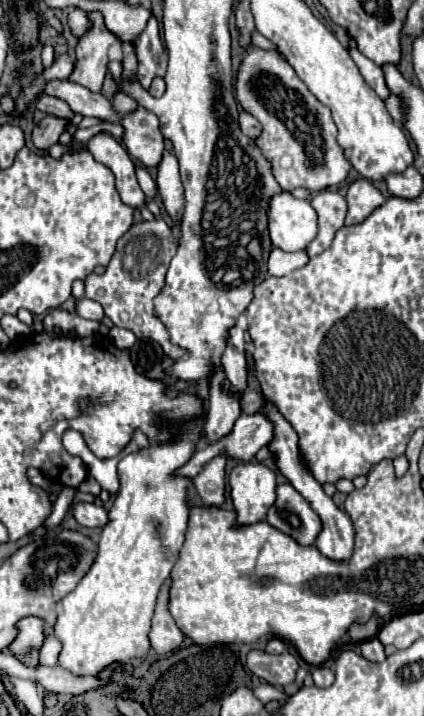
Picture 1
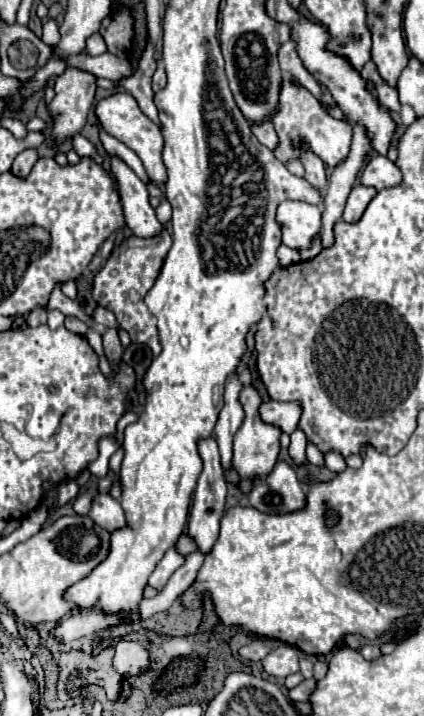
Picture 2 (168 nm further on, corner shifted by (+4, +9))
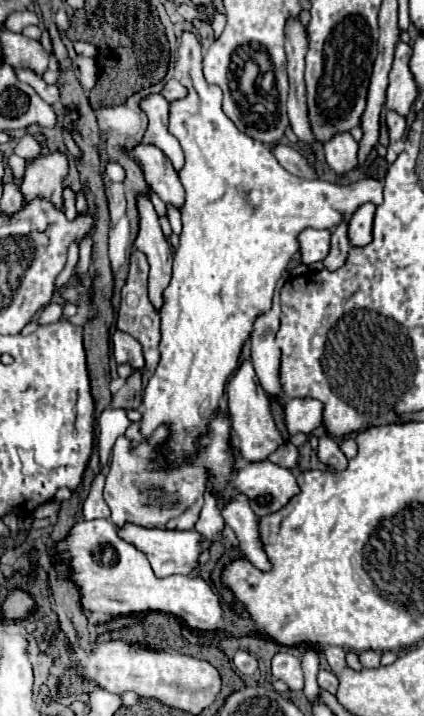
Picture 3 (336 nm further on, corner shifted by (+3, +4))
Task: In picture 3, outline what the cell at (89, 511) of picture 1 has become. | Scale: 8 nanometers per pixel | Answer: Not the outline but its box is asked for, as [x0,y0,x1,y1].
[119,523,213,577]

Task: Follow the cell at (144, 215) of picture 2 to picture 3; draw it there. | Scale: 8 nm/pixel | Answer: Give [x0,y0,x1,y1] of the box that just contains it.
[135,197,173,311]

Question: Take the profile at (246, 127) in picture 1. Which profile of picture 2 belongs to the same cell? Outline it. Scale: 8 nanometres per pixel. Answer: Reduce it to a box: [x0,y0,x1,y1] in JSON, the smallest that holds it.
[250,120,278,150]

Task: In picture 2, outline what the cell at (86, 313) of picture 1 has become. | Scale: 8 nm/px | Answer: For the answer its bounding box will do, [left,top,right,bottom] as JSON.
[94,306,116,328]

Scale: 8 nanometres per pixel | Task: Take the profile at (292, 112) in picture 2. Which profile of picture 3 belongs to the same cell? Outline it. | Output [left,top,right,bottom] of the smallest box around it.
[323,133,359,175]

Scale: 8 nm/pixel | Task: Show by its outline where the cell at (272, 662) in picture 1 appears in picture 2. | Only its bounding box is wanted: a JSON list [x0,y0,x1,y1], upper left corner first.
[262,644,299,678]

